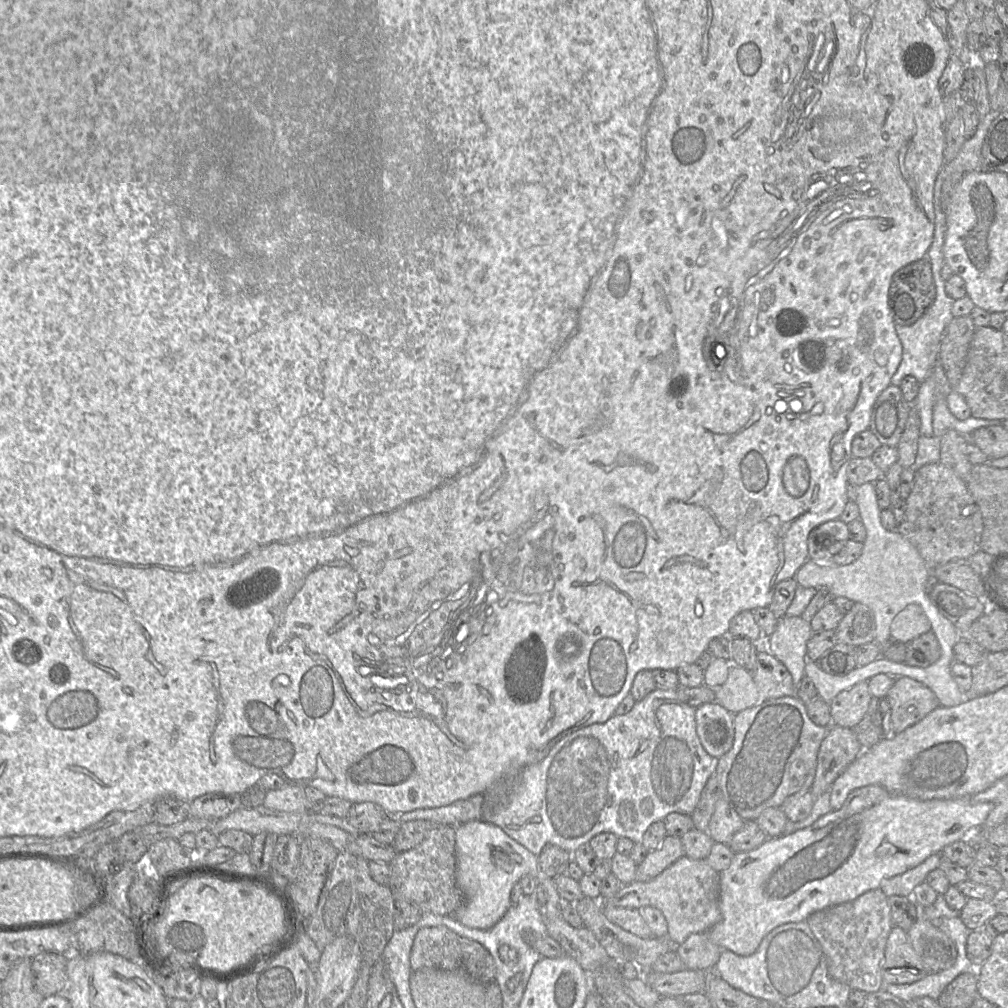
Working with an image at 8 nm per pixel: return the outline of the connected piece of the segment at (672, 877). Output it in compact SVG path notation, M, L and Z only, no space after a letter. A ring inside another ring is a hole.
M683 856L654 879L623 885L615 895L599 902L604 907L640 909L653 906L659 909L667 921L667 938L672 944L680 945L691 934L706 932L720 921L720 873L706 859Z

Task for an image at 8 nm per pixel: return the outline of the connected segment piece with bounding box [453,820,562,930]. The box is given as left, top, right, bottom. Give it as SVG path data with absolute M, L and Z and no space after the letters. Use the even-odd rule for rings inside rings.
M472 820L455 826L456 828L456 882L461 890L464 902L454 912L453 916L464 926L487 930L505 915L512 902L510 893L513 886L525 875L533 876L537 884L543 887L546 895L546 915L549 918L562 916L560 909L560 896L557 892L554 880L548 877L538 865L538 857L526 849L523 845L512 839L499 826L483 820Z

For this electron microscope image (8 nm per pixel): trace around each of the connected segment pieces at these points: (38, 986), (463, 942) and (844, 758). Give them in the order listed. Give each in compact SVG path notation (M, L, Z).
M42 953L31 959L35 989L44 998L63 994L68 987L67 955Z
M445 926L424 927L418 931L411 949L410 966L412 971L422 968L463 970L479 982L496 981L496 965L489 951L478 942L459 936Z
M831 725L821 742L810 792L814 798L830 790L837 777L863 751L852 728Z

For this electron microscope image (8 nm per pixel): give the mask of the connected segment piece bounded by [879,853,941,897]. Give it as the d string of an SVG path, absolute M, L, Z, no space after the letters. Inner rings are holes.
M932 854L916 867L884 880L879 887L887 897L912 897L914 888L925 881L928 873L939 868L940 859L941 854Z

